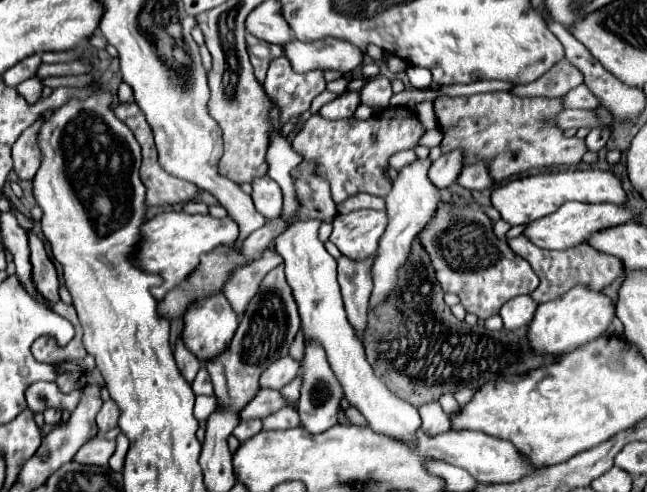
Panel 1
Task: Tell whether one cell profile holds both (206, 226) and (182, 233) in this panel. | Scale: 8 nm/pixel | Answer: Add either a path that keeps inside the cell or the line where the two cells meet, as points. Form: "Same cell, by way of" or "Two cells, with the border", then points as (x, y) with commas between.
Same cell, by way of (194, 233)

